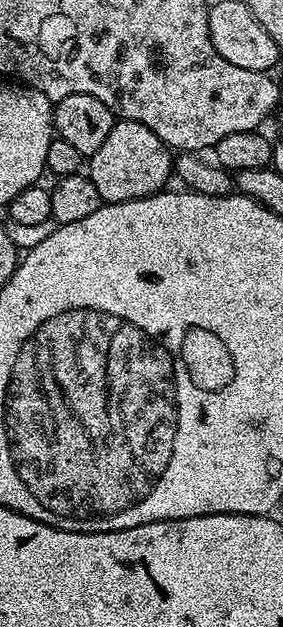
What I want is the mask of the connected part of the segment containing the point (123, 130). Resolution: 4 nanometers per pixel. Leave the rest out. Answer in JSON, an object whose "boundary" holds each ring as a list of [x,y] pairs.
{"boundary":[[[117,119],[115,126],[110,130],[110,135],[106,137],[106,142],[98,146],[93,156],[87,157],[86,174],[94,182],[103,203],[130,202],[165,191],[167,184],[164,183],[168,179],[171,181],[174,176],[174,152],[162,142],[162,138],[158,138],[158,134],[154,134],[154,130],[142,126],[137,120]]]}

